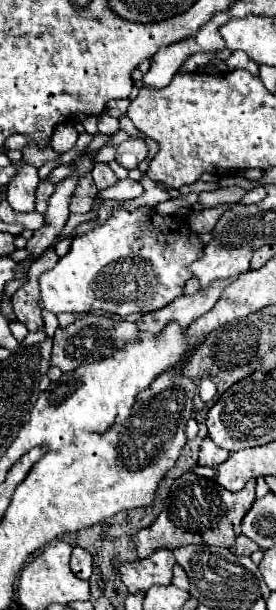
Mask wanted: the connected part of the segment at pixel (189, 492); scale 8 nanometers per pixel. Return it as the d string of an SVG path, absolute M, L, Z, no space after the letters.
M189 471L183 477L173 481L167 499L171 499L169 509L165 509L153 521L153 525L133 535L133 543L139 557L147 557L159 547L175 549L179 545L189 545L189 543L231 547L233 539L241 533L241 519L245 517L245 513L255 501L255 481L251 479L241 491L233 493L217 485L215 481L197 477L193 475L193 471Z

